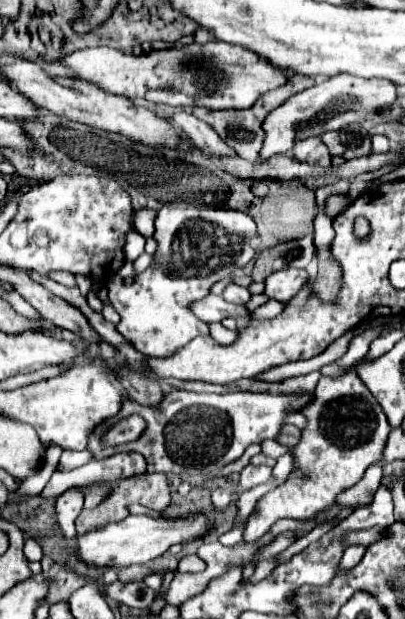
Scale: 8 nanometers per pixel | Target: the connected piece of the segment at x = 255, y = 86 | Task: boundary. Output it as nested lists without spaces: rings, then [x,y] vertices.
[[[215,40],[203,45],[192,43],[180,49],[152,51],[144,55],[96,47],[76,51],[74,55],[66,57],[64,65],[76,73],[76,77],[96,83],[114,95],[142,97],[152,103],[172,107],[204,105],[208,109],[248,109],[260,95],[280,87],[286,81],[286,73],[282,69],[272,67],[258,55]]]

